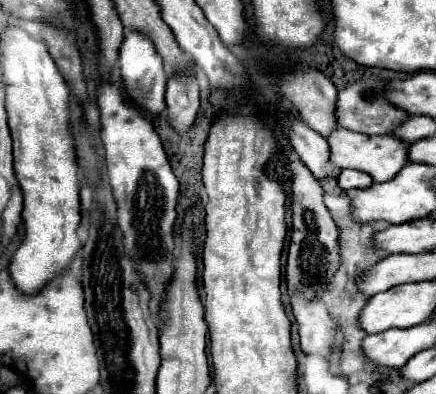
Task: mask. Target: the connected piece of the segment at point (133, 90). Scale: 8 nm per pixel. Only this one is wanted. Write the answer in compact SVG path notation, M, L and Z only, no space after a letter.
M128 31L120 45L118 61L120 61L120 71L122 71L122 79L126 83L128 95L144 109L148 109L152 113L162 113L166 109L166 103L164 103L166 71L164 71L164 63L160 59L160 55L154 49L152 39L140 31Z

